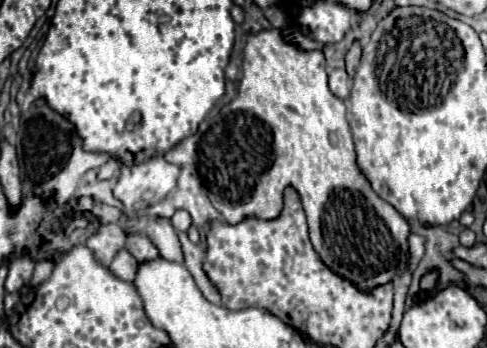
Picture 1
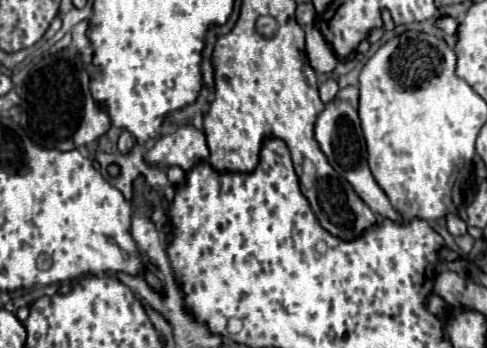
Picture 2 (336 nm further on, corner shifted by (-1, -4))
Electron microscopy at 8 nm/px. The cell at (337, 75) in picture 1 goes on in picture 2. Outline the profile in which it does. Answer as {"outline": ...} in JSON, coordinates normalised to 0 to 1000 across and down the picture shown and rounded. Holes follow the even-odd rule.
{"outline":[[[674,224],[674,230],[657,247],[657,282],[661,282],[661,293],[674,299],[678,287],[686,287],[690,264],[694,264],[694,236],[690,236],[686,224]]]}

